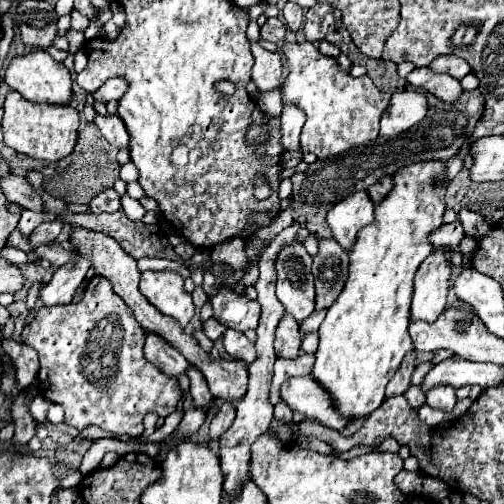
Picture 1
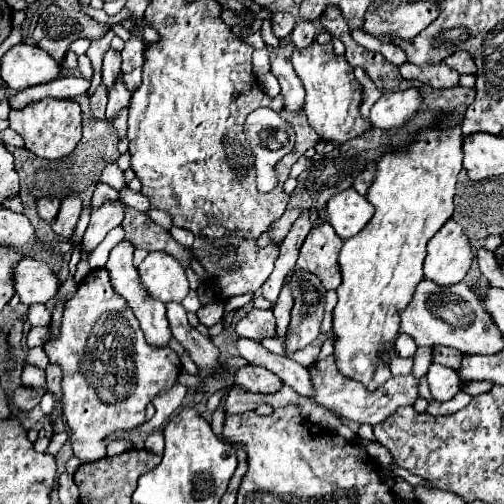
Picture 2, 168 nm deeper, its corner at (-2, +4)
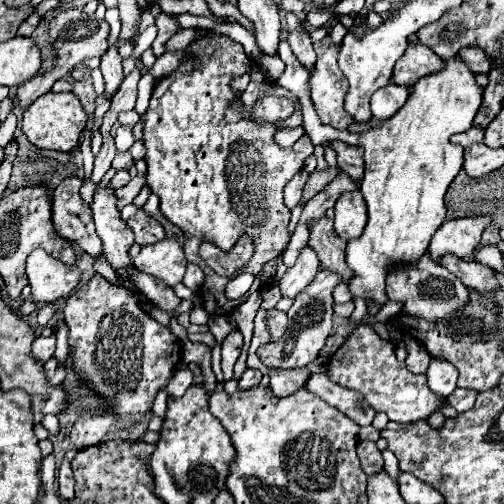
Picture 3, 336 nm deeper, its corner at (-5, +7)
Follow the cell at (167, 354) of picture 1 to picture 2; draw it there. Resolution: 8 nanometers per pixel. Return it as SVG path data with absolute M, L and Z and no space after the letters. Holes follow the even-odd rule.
M121 241L117 243L111 253L109 253L109 261L105 265L105 269L109 271L109 279L111 279L111 285L113 289L117 291L117 295L121 295L127 305L133 309L135 317L139 319L141 323L141 329L145 333L145 339L155 345L155 347L165 347L169 343L169 337L171 337L171 331L169 331L169 323L167 323L167 317L165 317L165 303L157 301L155 297L151 297L151 293L143 287L143 283L139 281L139 275L137 275L137 269L133 265L133 251L135 247L129 243L129 241Z

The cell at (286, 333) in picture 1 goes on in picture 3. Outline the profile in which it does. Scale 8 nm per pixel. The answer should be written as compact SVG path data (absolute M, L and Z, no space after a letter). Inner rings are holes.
M304 248L296 260L296 264L292 268L288 268L288 272L278 280L278 286L282 288L282 296L284 298L296 298L298 292L314 280L318 272L318 258L314 254L312 248Z

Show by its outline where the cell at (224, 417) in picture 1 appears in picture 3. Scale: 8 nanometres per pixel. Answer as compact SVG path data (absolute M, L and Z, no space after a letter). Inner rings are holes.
M248 368L248 370L242 374L242 378L238 380L238 388L240 388L240 390L256 388L256 386L260 384L260 380L262 380L262 372L260 372L260 370L252 370L252 368Z

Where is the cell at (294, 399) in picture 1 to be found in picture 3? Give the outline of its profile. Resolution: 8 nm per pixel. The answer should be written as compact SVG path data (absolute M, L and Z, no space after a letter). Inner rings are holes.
M362 324L332 354L326 376L344 388L358 390L376 412L386 412L394 422L410 424L416 420L426 420L428 414L438 410L438 404L444 398L430 392L426 376L410 372L406 364L396 358L394 348L396 344L392 340L382 340L374 330L370 330L370 326Z

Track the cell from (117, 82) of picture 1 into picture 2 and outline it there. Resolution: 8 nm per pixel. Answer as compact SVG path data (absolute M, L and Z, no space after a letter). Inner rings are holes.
M137 67L132 72L127 73L127 74L122 73L122 75L123 75L123 80L127 89L129 89L129 91L131 92L136 90L142 82L141 67Z

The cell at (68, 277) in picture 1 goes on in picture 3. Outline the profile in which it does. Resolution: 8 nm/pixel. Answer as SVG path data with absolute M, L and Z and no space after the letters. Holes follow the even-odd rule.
M134 176L124 188L118 188L114 190L114 196L118 198L118 208L122 210L124 206L128 206L140 192L140 188L146 184L146 178L144 176Z

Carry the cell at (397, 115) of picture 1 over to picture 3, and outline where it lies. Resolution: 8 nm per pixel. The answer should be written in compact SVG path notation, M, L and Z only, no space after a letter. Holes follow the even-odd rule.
M388 84L380 90L374 92L370 104L372 104L372 116L378 122L384 122L388 118L392 118L408 100L408 88L406 86L398 86L398 84Z

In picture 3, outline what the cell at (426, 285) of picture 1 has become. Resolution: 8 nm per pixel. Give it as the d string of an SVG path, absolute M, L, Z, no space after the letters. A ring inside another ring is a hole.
M488 216L458 218L458 220L444 222L430 240L430 248L428 248L430 258L434 262L440 262L446 254L458 258L472 256L478 248L480 234L488 222L490 222Z

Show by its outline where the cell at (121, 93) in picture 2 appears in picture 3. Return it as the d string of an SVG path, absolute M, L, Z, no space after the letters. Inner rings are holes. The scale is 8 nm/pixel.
M110 46L108 52L102 56L100 60L100 70L104 74L106 80L106 96L114 96L124 80L124 72L122 72L122 58L116 50L116 46Z

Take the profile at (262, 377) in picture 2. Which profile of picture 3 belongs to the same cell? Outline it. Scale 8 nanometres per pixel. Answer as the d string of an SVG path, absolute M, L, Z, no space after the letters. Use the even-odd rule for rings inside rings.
M314 360L312 364L304 368L294 368L294 370L280 370L280 368L270 368L268 378L270 378L270 388L276 396L288 396L300 388L304 388L304 382L310 374L314 372L326 372L326 362Z

